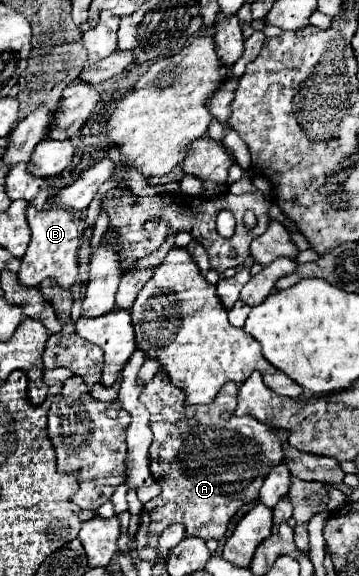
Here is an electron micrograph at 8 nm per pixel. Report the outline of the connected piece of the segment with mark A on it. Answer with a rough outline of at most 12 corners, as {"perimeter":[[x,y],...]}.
{"perimeter":[[161,369],[143,389],[161,495],[139,559],[159,533],[221,539],[259,499],[289,433],[235,415],[229,381],[185,405]]}

